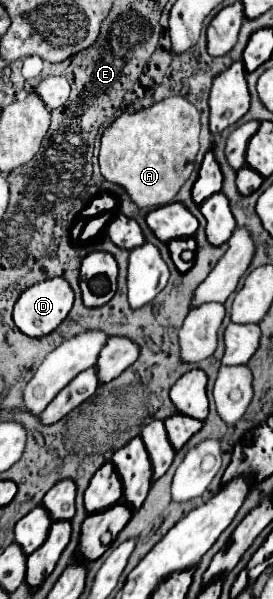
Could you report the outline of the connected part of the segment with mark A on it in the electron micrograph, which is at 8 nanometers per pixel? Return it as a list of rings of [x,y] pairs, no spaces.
[[[182,96],[166,98],[134,114],[122,114],[102,134],[100,172],[108,182],[124,186],[140,208],[170,204],[192,174],[198,134],[200,112]]]

